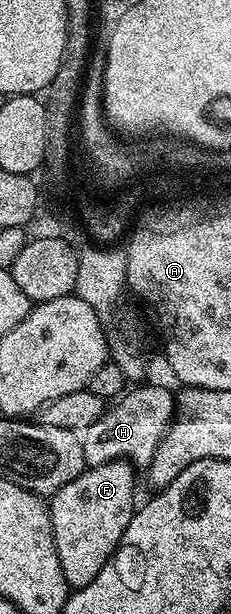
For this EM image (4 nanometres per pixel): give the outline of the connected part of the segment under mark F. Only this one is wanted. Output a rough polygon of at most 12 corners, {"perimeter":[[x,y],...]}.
{"perimeter":[[130,462],[50,495],[68,587],[89,584],[137,509]]}

